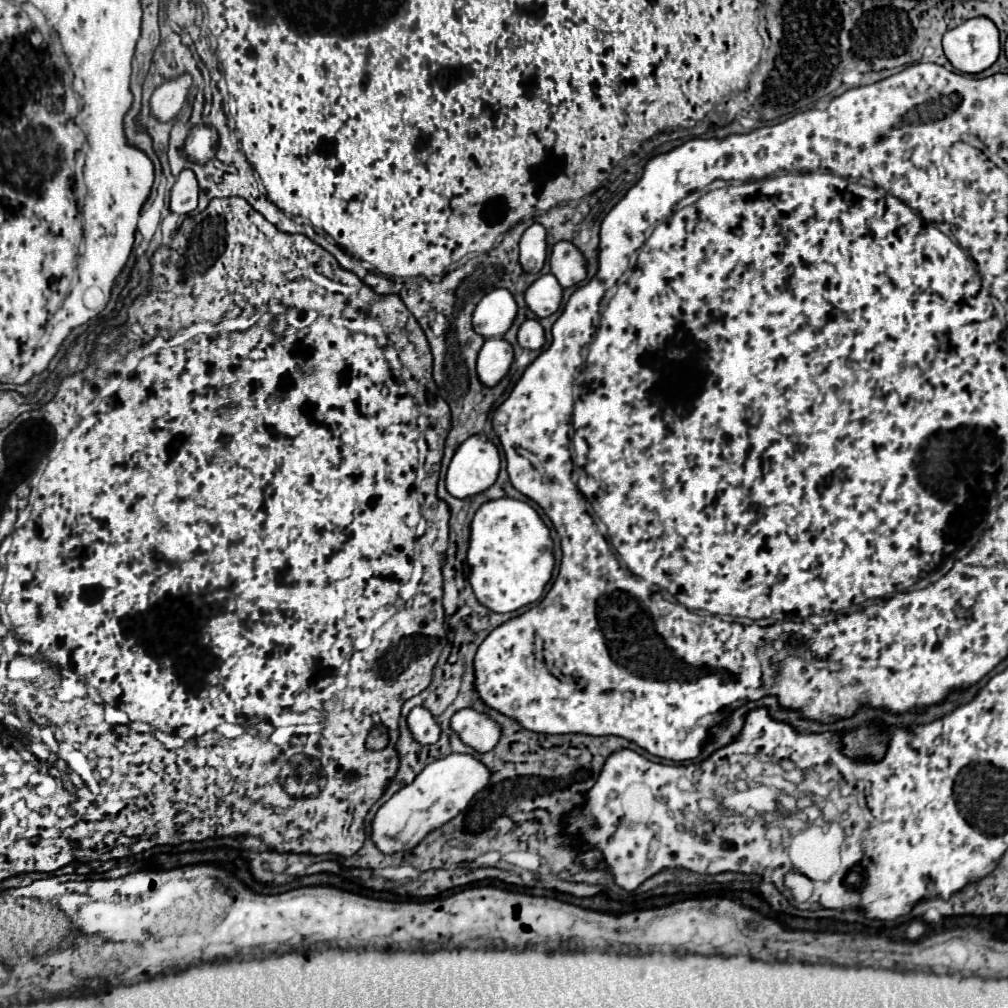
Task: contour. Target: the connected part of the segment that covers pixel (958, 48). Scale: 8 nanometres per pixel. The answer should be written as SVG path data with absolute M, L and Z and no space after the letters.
M985 16L969 18L945 32L943 50L953 68L963 74L979 74L999 56L999 30Z

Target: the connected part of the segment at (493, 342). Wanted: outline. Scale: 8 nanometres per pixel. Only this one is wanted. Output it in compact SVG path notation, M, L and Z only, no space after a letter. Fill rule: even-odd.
M489 338L477 358L477 374L483 386L497 386L513 364L513 348L503 338Z

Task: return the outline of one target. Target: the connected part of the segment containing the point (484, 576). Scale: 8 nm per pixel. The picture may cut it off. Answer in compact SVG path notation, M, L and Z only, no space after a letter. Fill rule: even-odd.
M499 498L477 510L467 560L471 566L469 582L477 600L493 612L513 612L543 596L555 566L553 540L533 506L523 500Z

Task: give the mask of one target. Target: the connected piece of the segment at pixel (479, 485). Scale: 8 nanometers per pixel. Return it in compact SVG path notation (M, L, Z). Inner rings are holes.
M467 438L455 452L447 470L447 492L459 500L491 488L499 474L499 452L491 442Z

